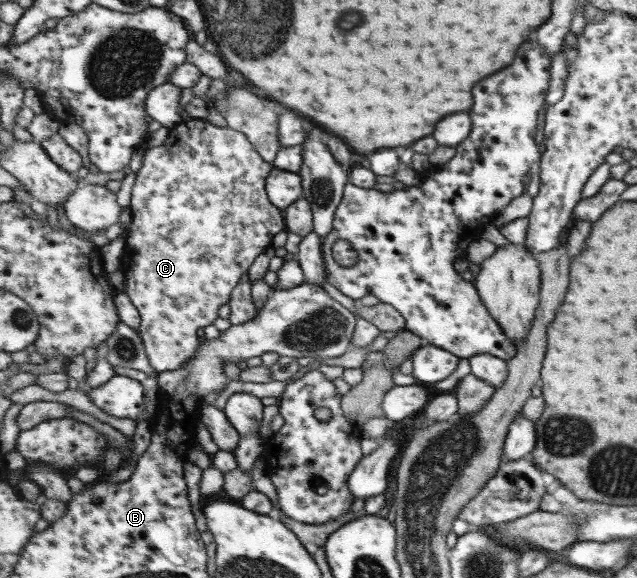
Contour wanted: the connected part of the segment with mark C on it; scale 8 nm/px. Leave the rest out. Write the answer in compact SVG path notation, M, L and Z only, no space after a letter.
M203 119L184 121L182 125L178 125L169 131L169 137L162 145L156 148L144 148L144 167L137 174L130 206L133 210L134 220L128 228L127 245L121 258L121 266L127 274L128 288L126 294L132 299L141 314L141 326L138 328L138 334L143 338L147 355L158 374L166 371L178 371L181 367L186 366L186 363L191 362L203 341L198 330L214 324L214 320L218 318L220 306L229 302L234 289L240 284L238 283L240 278L250 270L250 266L256 262L261 254L272 247L270 240L274 240L274 236L278 232L287 229L284 210L270 202L267 192L267 179L273 168L273 164L266 161L251 144L246 133L229 127L218 128L218 126L214 126L214 124Z

